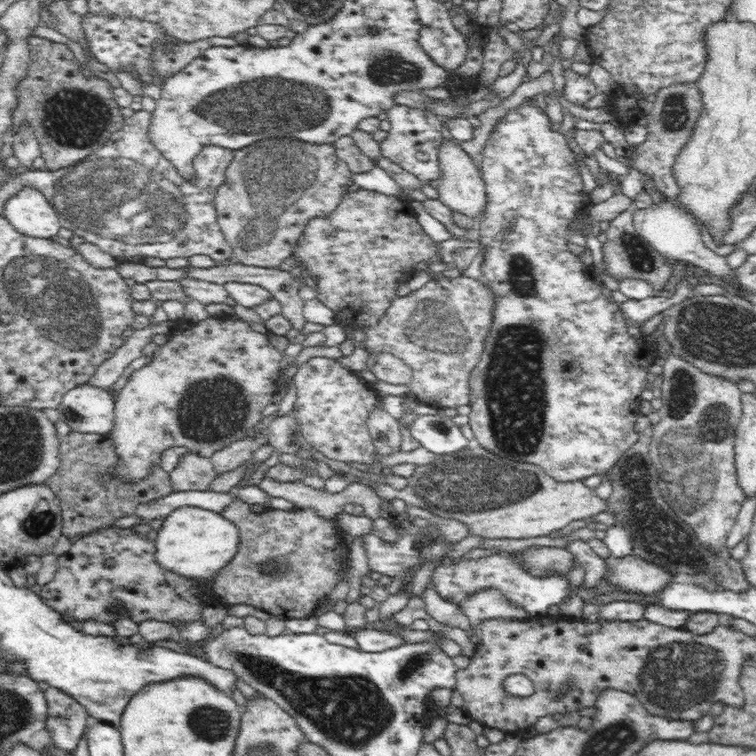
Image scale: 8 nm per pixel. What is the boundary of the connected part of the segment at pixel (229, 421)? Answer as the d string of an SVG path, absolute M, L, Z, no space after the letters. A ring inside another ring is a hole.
M209 316L197 324L183 318L168 335L168 341L157 346L150 357L151 362L134 372L114 397L115 423L109 436L120 456L116 476L124 482L136 482L148 476L148 466L158 462L160 454L168 448L185 447L210 459L218 450L246 439L246 433L264 417L261 411L281 386L282 354L268 340L268 334L254 331L247 322L233 316Z

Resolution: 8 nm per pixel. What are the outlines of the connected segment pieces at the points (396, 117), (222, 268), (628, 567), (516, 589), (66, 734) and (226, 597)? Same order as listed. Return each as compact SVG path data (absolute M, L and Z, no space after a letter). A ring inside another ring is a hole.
M398 105L386 112L390 123L387 136L379 142L381 155L400 165L400 168L414 174L423 183L438 181L441 176L439 167L439 148L442 146L442 120L437 113L426 109Z
M232 262L229 265L216 265L207 269L192 267L187 272L187 276L197 278L198 280L202 279L210 282L216 282L222 285L227 282L236 281L263 286L271 292L273 299L279 301L279 304L281 305L281 316L284 316L289 320L291 328L299 331L300 335L304 334L303 329L305 328L308 320L306 320L303 314L305 301L298 296L298 290L300 290L300 288L302 288L305 284L302 281L302 278L296 280L290 275L290 273L288 273L288 271L278 270L276 267L264 268Z
M634 554L614 556L603 559L606 574L603 579L607 584L617 585L626 591L650 594L674 584L677 575L682 572L670 572L655 562L648 562Z
M507 552L492 554L475 560L463 560L452 566L440 565L432 573L432 581L436 585L436 591L445 600L458 605L466 596L480 588L494 587L503 592L513 604L517 604L529 612L530 617L544 615L551 609L558 609L558 605L568 594L568 582L566 574L547 574L537 577L531 574L520 564L520 561L512 559Z
M58 688L46 689L45 697L48 707L46 729L53 743L60 752L73 752L86 728L86 709Z
M240 500L232 501L221 513L239 530L237 553L214 581L214 591L229 606L250 604L278 618L298 620L314 615L316 606L339 584L339 576L346 576L349 583L346 532L335 518L324 518L312 507L254 513Z

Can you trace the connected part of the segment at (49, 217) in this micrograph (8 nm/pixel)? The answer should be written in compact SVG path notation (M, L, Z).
M26 187L10 196L2 206L2 215L23 235L54 237L61 227L57 209L38 189Z

